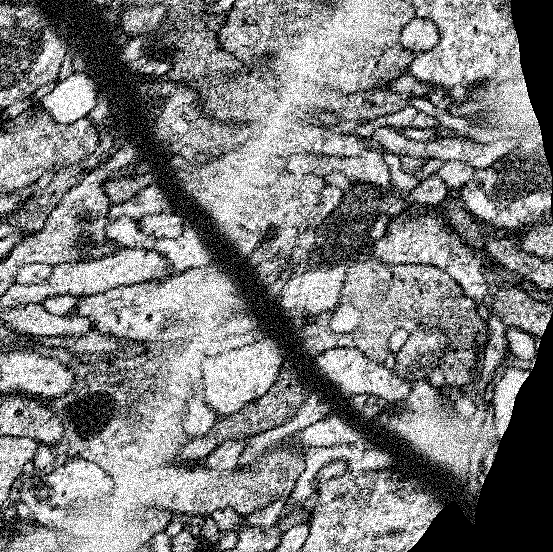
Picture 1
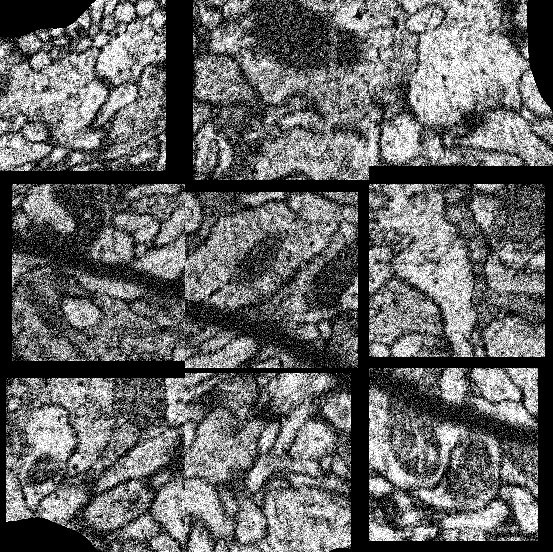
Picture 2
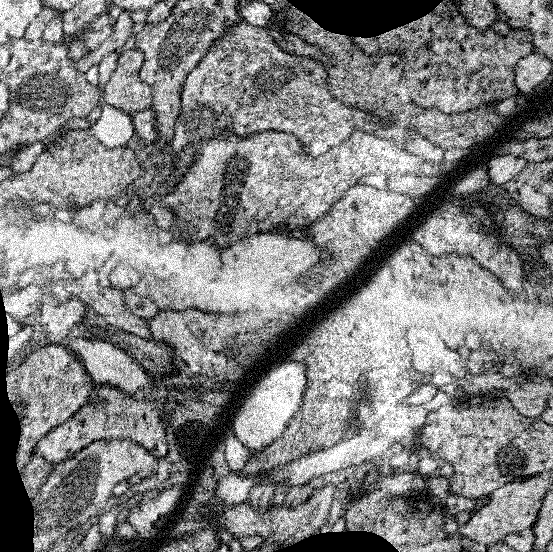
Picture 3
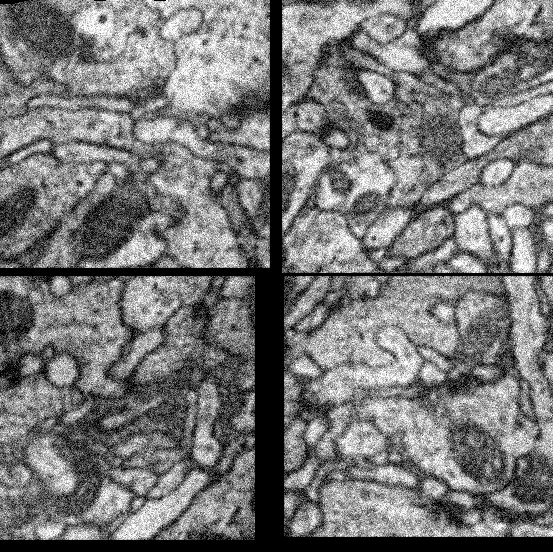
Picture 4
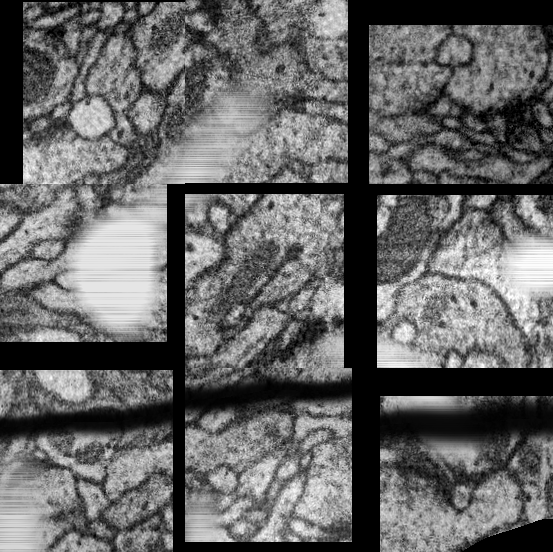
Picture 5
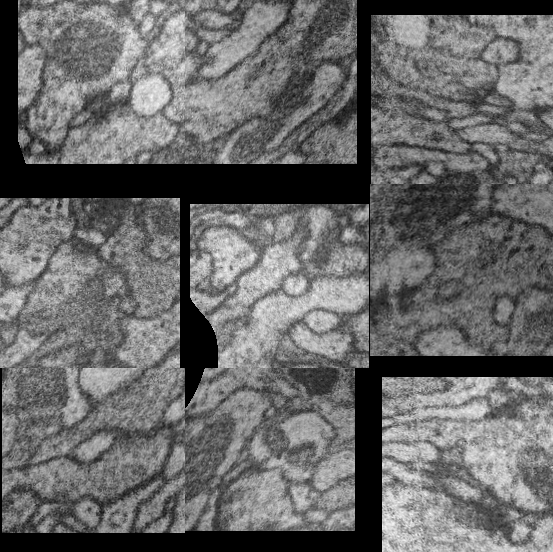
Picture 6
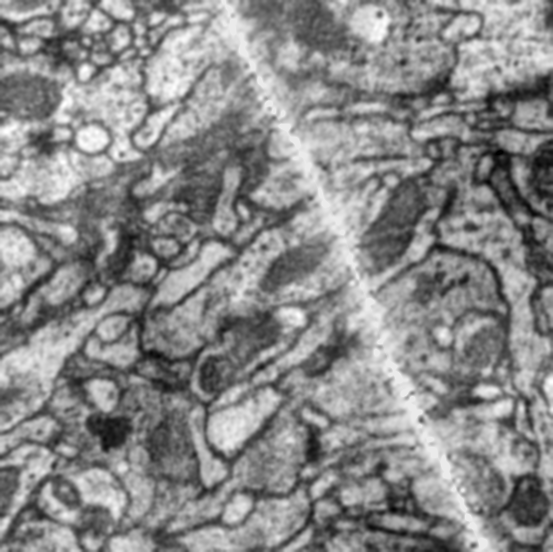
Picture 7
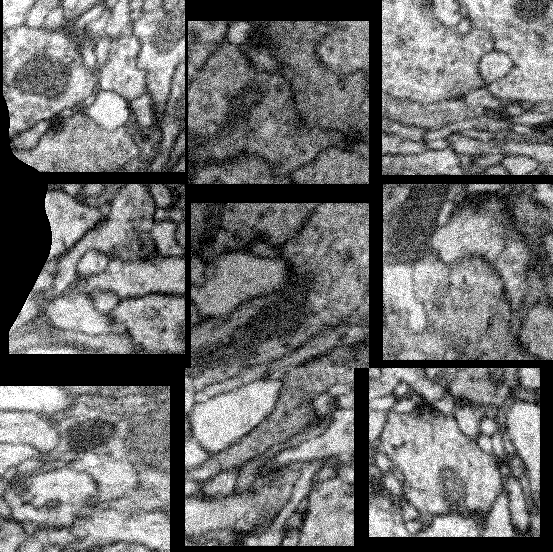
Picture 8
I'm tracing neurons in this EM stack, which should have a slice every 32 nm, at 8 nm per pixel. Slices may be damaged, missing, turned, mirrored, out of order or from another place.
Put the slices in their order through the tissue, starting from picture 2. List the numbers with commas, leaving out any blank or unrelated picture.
2, 4, 7, 6, 5, 1, 8, 3

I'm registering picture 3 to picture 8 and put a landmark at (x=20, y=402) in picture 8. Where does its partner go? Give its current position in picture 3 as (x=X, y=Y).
(x=120, y=381)

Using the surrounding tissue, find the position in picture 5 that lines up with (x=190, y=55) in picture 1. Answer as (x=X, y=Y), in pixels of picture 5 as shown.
(x=232, y=19)

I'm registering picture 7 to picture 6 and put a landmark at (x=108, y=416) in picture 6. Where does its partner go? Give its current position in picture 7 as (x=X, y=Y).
(x=244, y=483)

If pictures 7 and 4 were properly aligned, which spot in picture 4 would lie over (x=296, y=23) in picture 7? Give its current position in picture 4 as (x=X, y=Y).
(x=25, y=20)

